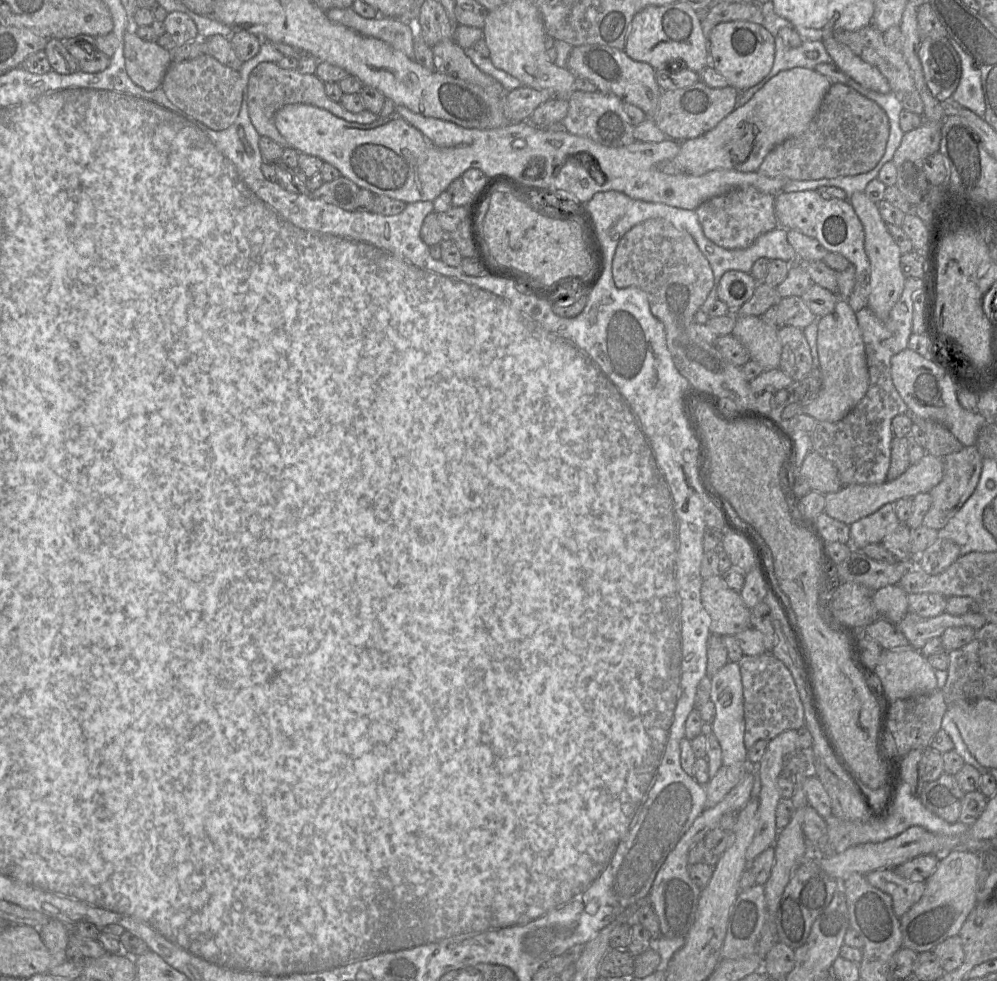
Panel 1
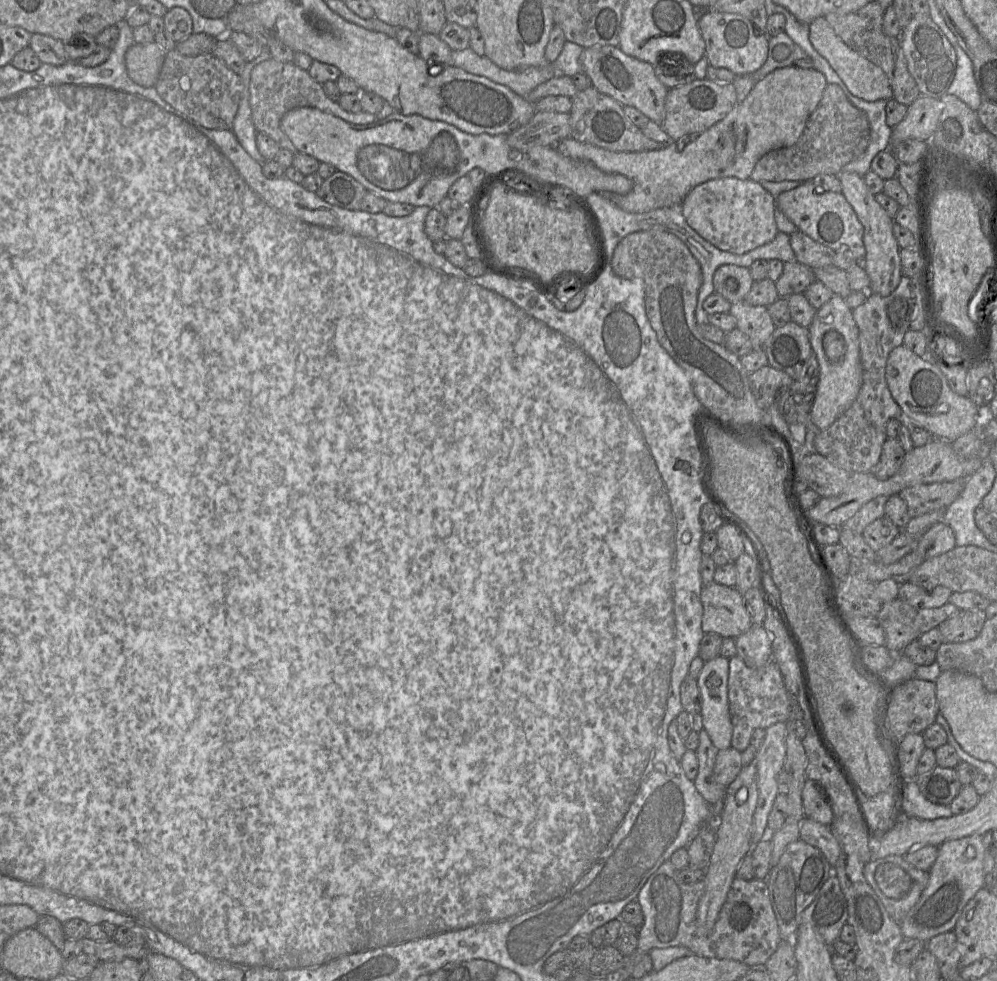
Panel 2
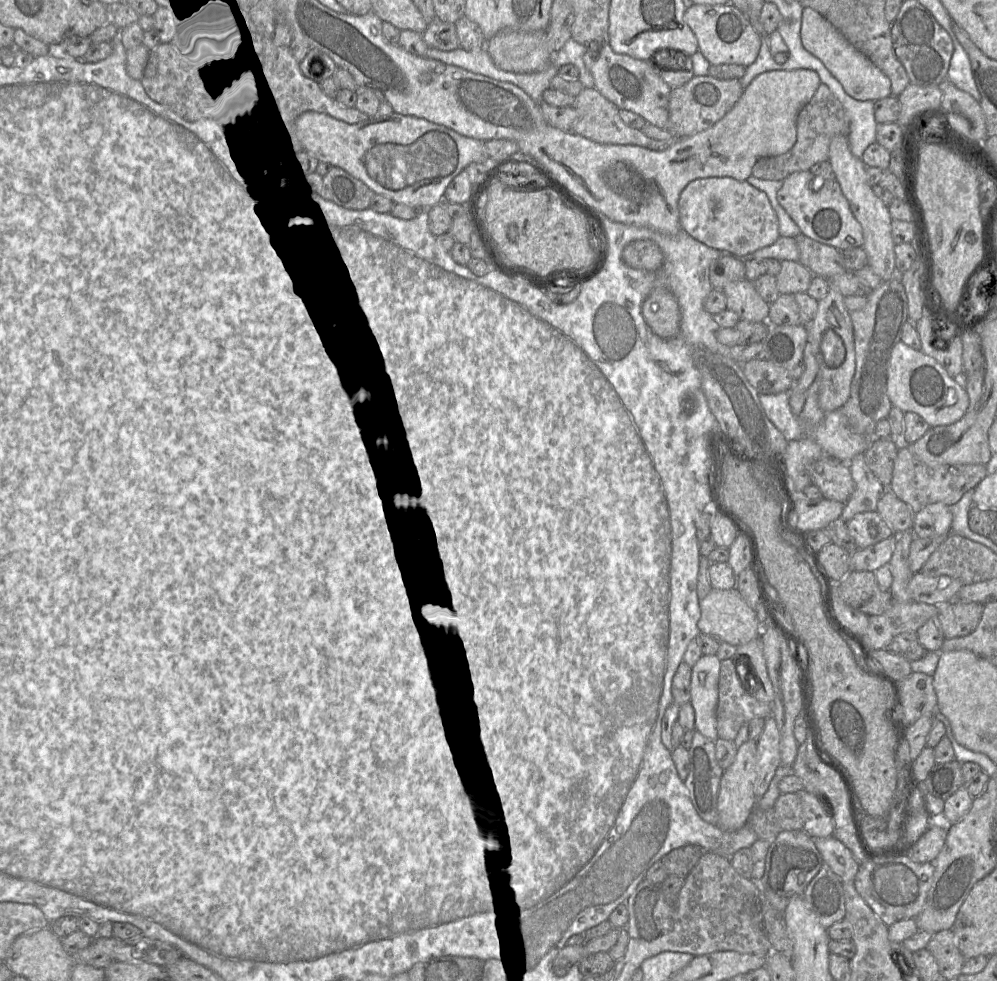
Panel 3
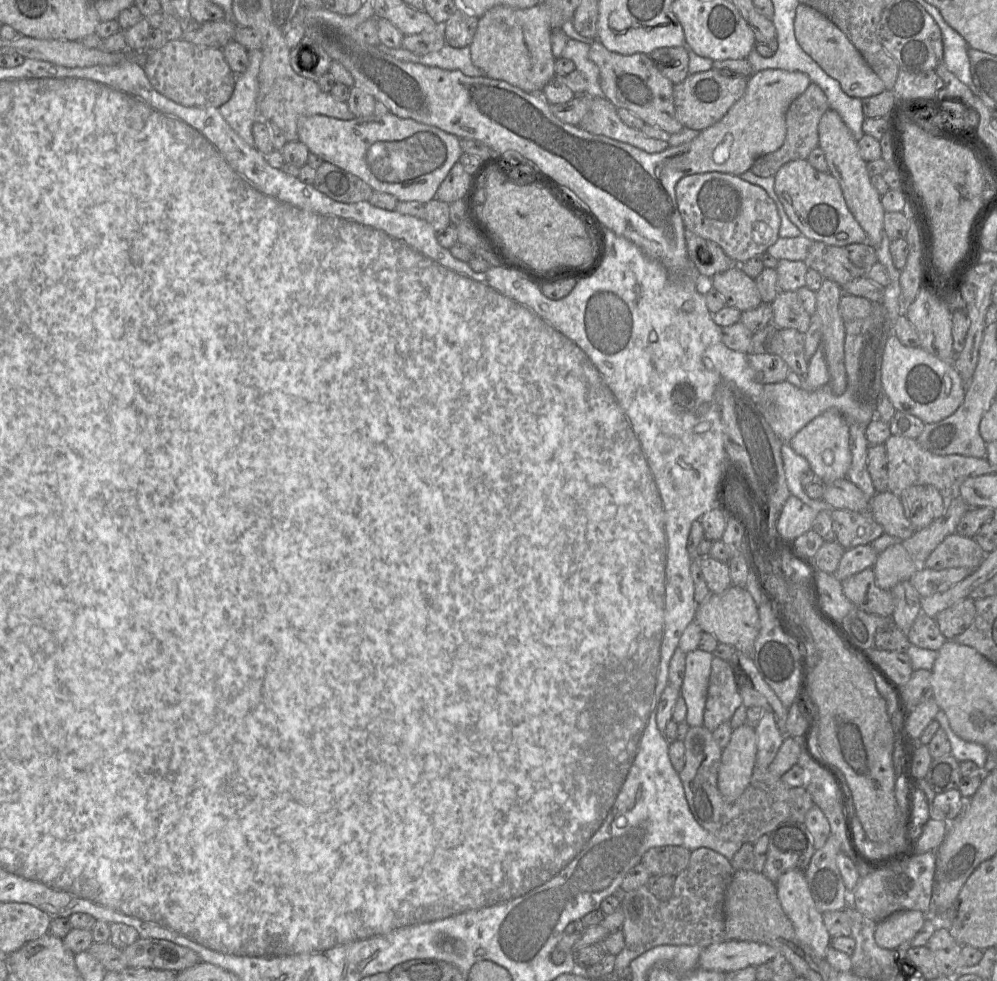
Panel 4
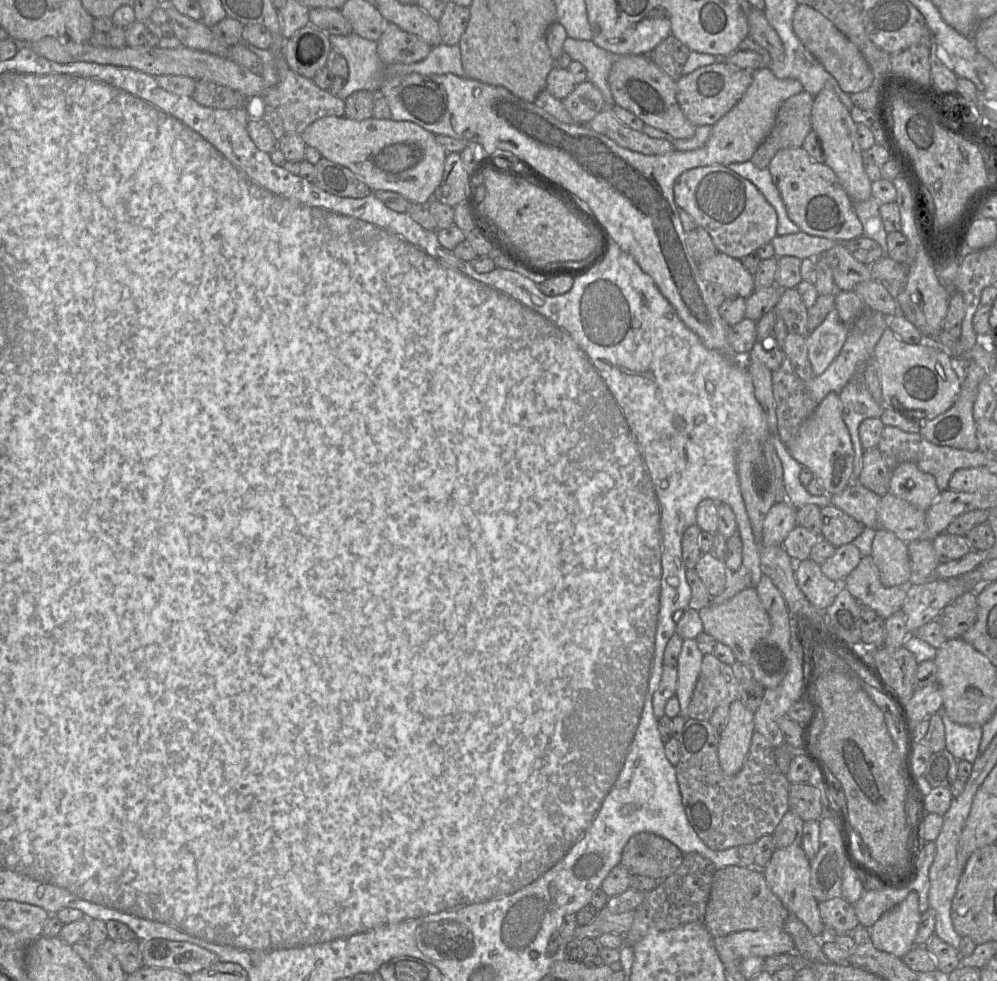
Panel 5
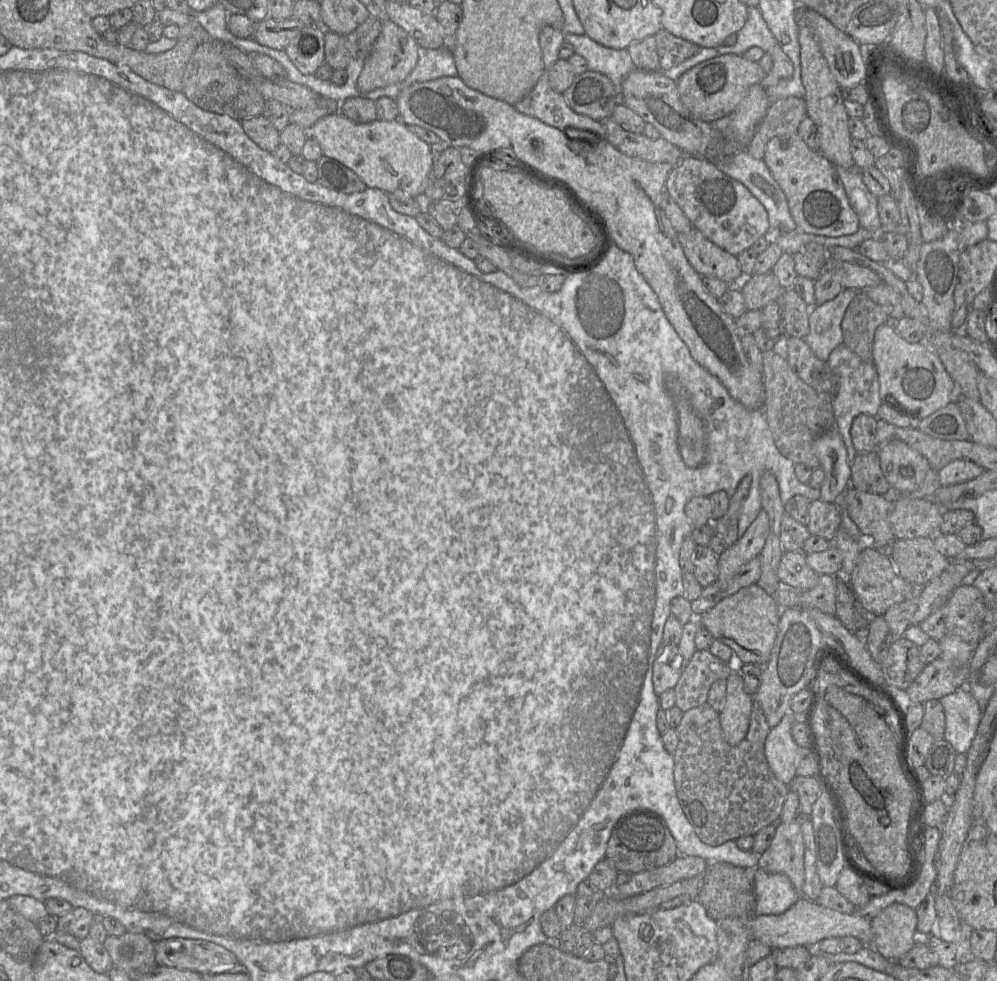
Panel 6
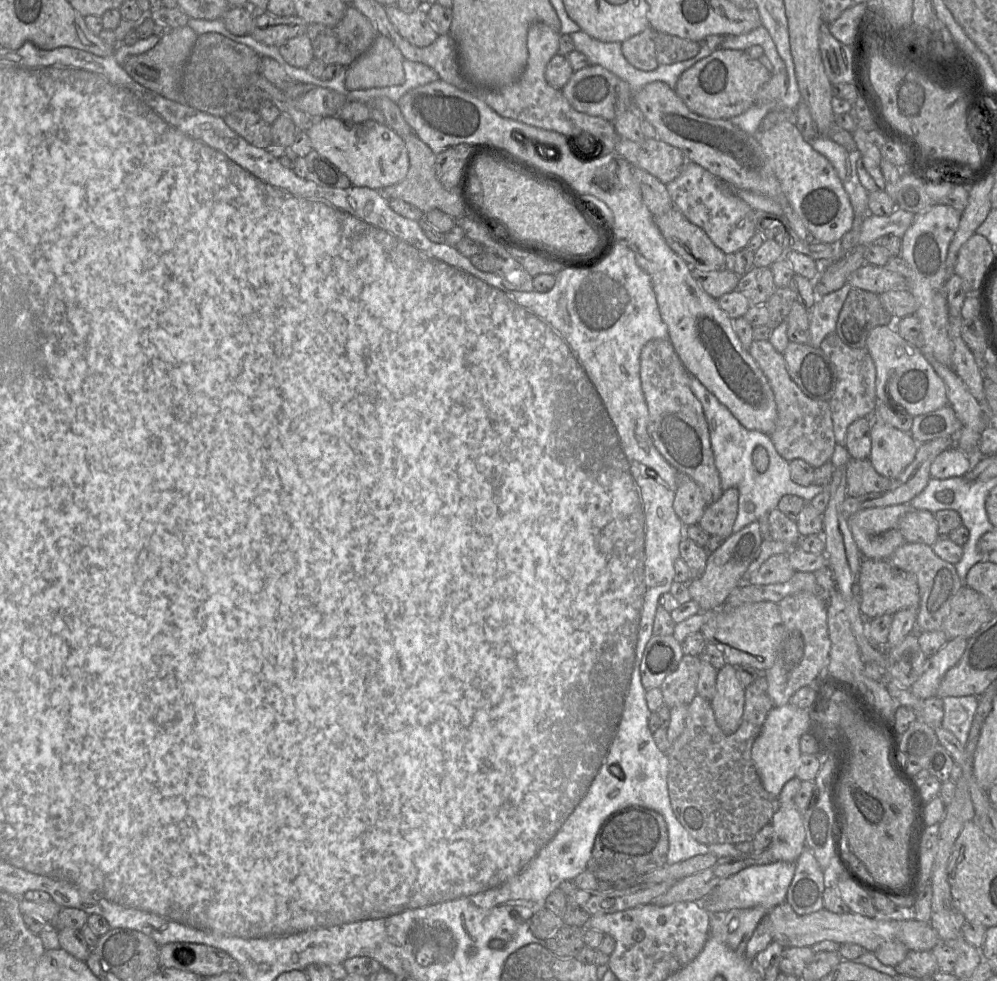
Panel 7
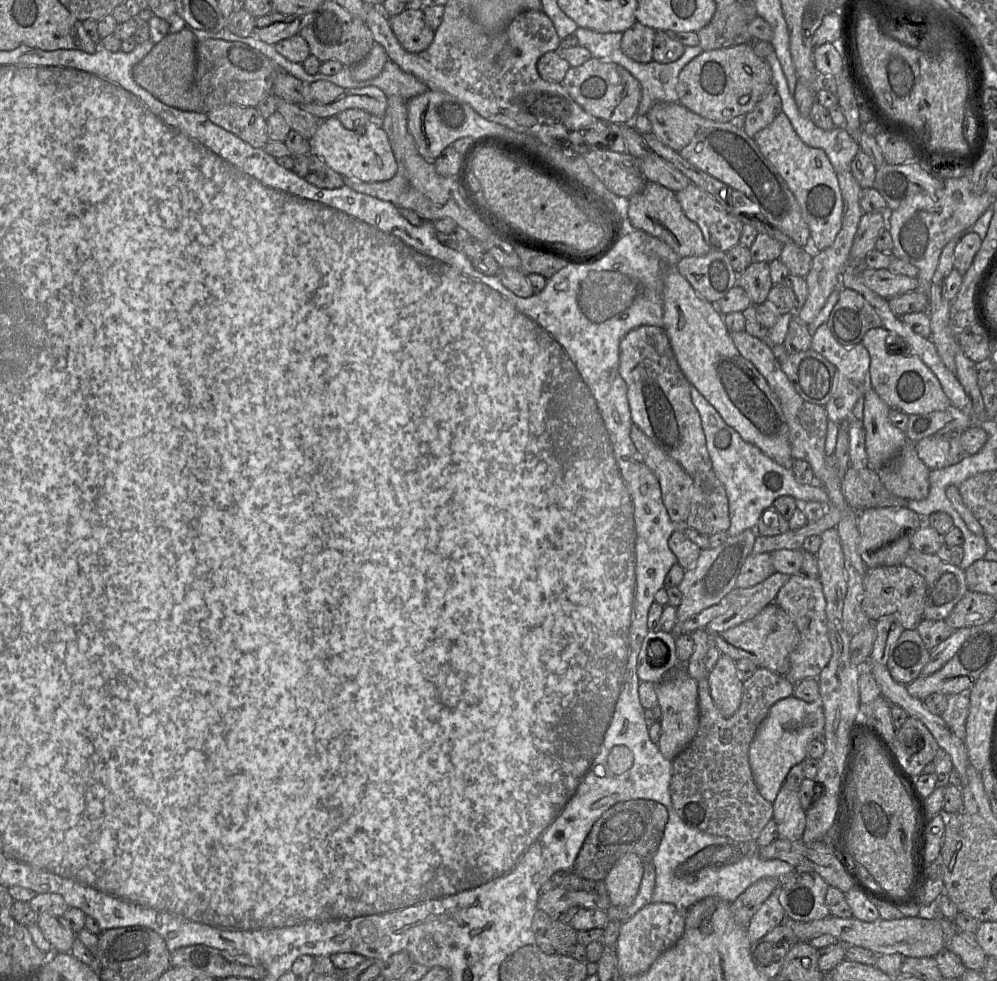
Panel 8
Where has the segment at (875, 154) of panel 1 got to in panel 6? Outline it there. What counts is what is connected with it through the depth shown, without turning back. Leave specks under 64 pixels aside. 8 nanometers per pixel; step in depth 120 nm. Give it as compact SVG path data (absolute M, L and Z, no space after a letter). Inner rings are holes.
M790 96L771 102L745 150L753 158L763 160L768 141L773 137L789 138L795 135L806 116L804 98Z

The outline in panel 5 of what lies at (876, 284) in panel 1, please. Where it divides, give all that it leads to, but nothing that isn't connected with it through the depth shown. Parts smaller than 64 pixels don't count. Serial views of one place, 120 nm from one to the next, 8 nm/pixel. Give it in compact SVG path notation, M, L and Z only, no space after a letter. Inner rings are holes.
M823 88L814 97L811 123L812 130L816 133L822 147L824 163L834 171L852 202L870 199L872 181L864 169L864 154L858 143L856 123L833 88Z

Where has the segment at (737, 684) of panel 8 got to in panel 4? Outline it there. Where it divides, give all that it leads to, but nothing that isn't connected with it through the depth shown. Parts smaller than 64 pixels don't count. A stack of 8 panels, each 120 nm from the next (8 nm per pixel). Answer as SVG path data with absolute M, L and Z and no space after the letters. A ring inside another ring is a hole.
M748 724L733 729L729 743L722 749L718 770L718 789L726 802L738 799L750 783L756 764L756 731Z

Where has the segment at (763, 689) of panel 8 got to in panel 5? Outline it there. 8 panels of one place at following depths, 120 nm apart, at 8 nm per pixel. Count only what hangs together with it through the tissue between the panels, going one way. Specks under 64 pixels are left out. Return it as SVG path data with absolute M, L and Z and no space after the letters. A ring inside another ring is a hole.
M689 718L681 732L673 735L679 741L680 759L675 766L682 804L691 827L712 850L725 850L733 846L750 844L765 834L772 834L789 810L790 782L775 761L774 747L761 733L755 731L742 769L735 775L726 775L719 763L719 732L709 720Z

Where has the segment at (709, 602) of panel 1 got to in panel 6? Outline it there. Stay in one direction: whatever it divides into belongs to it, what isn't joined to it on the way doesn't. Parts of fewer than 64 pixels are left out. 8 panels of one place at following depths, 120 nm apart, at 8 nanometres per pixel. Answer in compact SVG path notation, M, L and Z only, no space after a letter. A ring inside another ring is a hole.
M752 584L721 600L702 615L701 626L729 646L736 662L767 664L778 634L782 609L759 585Z

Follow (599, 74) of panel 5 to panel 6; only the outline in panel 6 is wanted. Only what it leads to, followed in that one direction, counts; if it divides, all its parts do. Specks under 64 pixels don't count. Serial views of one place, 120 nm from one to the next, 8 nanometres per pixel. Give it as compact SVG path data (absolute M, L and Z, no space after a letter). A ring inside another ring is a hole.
M564 33L564 42L571 44L574 53L586 60L589 71L608 77L617 93L622 92L624 79L636 69L626 49L607 48L585 34Z

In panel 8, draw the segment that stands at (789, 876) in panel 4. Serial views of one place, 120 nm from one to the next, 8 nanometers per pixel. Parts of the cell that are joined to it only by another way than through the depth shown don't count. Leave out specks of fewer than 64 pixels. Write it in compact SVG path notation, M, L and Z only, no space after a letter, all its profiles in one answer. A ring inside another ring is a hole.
M782 785L772 805L772 819L777 824L778 836L791 841L802 839L806 811L801 807L798 792Z

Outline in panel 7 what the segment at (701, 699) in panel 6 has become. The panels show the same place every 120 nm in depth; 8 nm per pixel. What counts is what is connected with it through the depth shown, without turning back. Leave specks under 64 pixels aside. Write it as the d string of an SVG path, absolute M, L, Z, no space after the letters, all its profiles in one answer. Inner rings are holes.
M683 656L676 670L669 674L660 686L665 705L672 708L692 702L697 695L700 667L699 656Z

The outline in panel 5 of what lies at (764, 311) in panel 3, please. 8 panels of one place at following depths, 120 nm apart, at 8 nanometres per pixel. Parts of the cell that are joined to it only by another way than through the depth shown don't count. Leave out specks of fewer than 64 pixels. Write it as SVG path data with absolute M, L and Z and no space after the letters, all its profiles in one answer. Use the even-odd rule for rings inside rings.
M717 252L712 257L698 261L700 275L707 283L719 285L727 297L742 297L746 299L756 289L754 275L742 264L740 259L733 258L725 253Z

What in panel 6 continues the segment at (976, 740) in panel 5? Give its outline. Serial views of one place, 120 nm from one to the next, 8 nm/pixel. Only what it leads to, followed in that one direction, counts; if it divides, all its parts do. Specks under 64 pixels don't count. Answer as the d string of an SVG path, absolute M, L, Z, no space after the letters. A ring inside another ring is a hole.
M961 685L939 701L945 714L943 739L953 747L957 754L966 754L981 720L978 702L966 685Z

